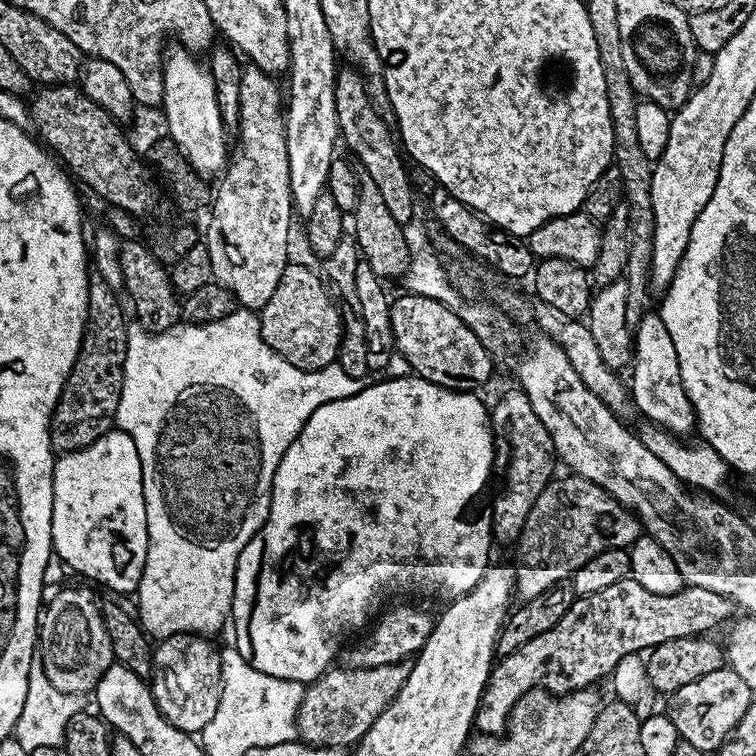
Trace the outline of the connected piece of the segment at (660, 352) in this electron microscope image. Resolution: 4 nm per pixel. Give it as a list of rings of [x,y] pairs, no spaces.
[[[655,311],[645,313],[632,337],[632,362],[630,365],[630,400],[645,421],[651,422],[673,434],[693,431],[696,413],[688,401],[678,370],[678,353],[674,351],[674,338],[666,330],[666,322]]]

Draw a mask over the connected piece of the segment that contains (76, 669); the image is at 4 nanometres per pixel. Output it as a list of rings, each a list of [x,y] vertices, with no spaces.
[[[64,588],[52,601],[45,603],[38,625],[38,655],[45,668],[46,678],[52,687],[64,691],[66,694],[88,694],[96,687],[96,683],[106,674],[106,670],[114,662],[110,636],[106,634],[104,614],[101,605],[84,588]]]

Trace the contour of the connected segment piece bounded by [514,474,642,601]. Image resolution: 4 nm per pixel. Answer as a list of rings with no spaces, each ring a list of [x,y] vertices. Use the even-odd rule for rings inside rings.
[[[564,474],[564,477],[553,478],[538,494],[534,506],[520,531],[520,539],[515,541],[516,564],[514,568],[514,592],[521,601],[534,598],[546,589],[567,581],[580,565],[597,556],[602,550],[612,545],[627,545],[641,535],[642,525],[627,508],[623,508],[614,497],[602,490],[594,481],[575,474]]]

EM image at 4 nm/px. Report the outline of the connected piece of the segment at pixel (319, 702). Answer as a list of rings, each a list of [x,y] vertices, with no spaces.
[[[408,662],[369,668],[329,668],[305,687],[302,706],[298,706],[296,715],[299,739],[313,746],[335,746],[341,750],[359,744],[366,730],[374,726],[378,714],[382,714],[382,710],[394,702],[411,669]]]

